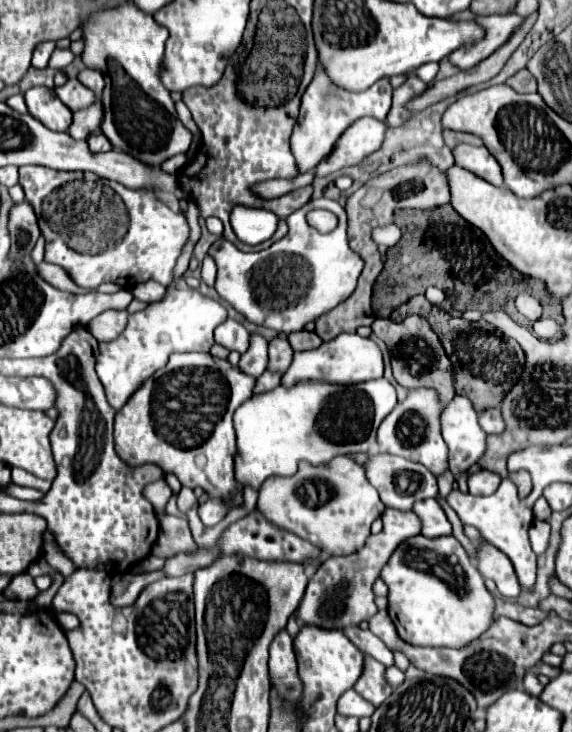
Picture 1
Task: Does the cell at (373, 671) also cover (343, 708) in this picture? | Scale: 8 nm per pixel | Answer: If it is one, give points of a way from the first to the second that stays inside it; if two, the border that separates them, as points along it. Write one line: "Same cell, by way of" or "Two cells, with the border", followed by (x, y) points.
Two cells, with the border (353, 689), (356, 690), (356, 692), (358, 692), (360, 696), (363, 696), (369, 703), (372, 703), (375, 707)

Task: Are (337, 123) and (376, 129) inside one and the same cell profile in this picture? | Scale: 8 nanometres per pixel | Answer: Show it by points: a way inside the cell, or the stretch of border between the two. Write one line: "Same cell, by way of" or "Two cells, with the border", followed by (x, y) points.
Two cells, with the border (316, 168), (332, 152), (340, 136), (353, 123), (356, 123), (356, 120), (369, 116), (376, 120), (385, 121)

